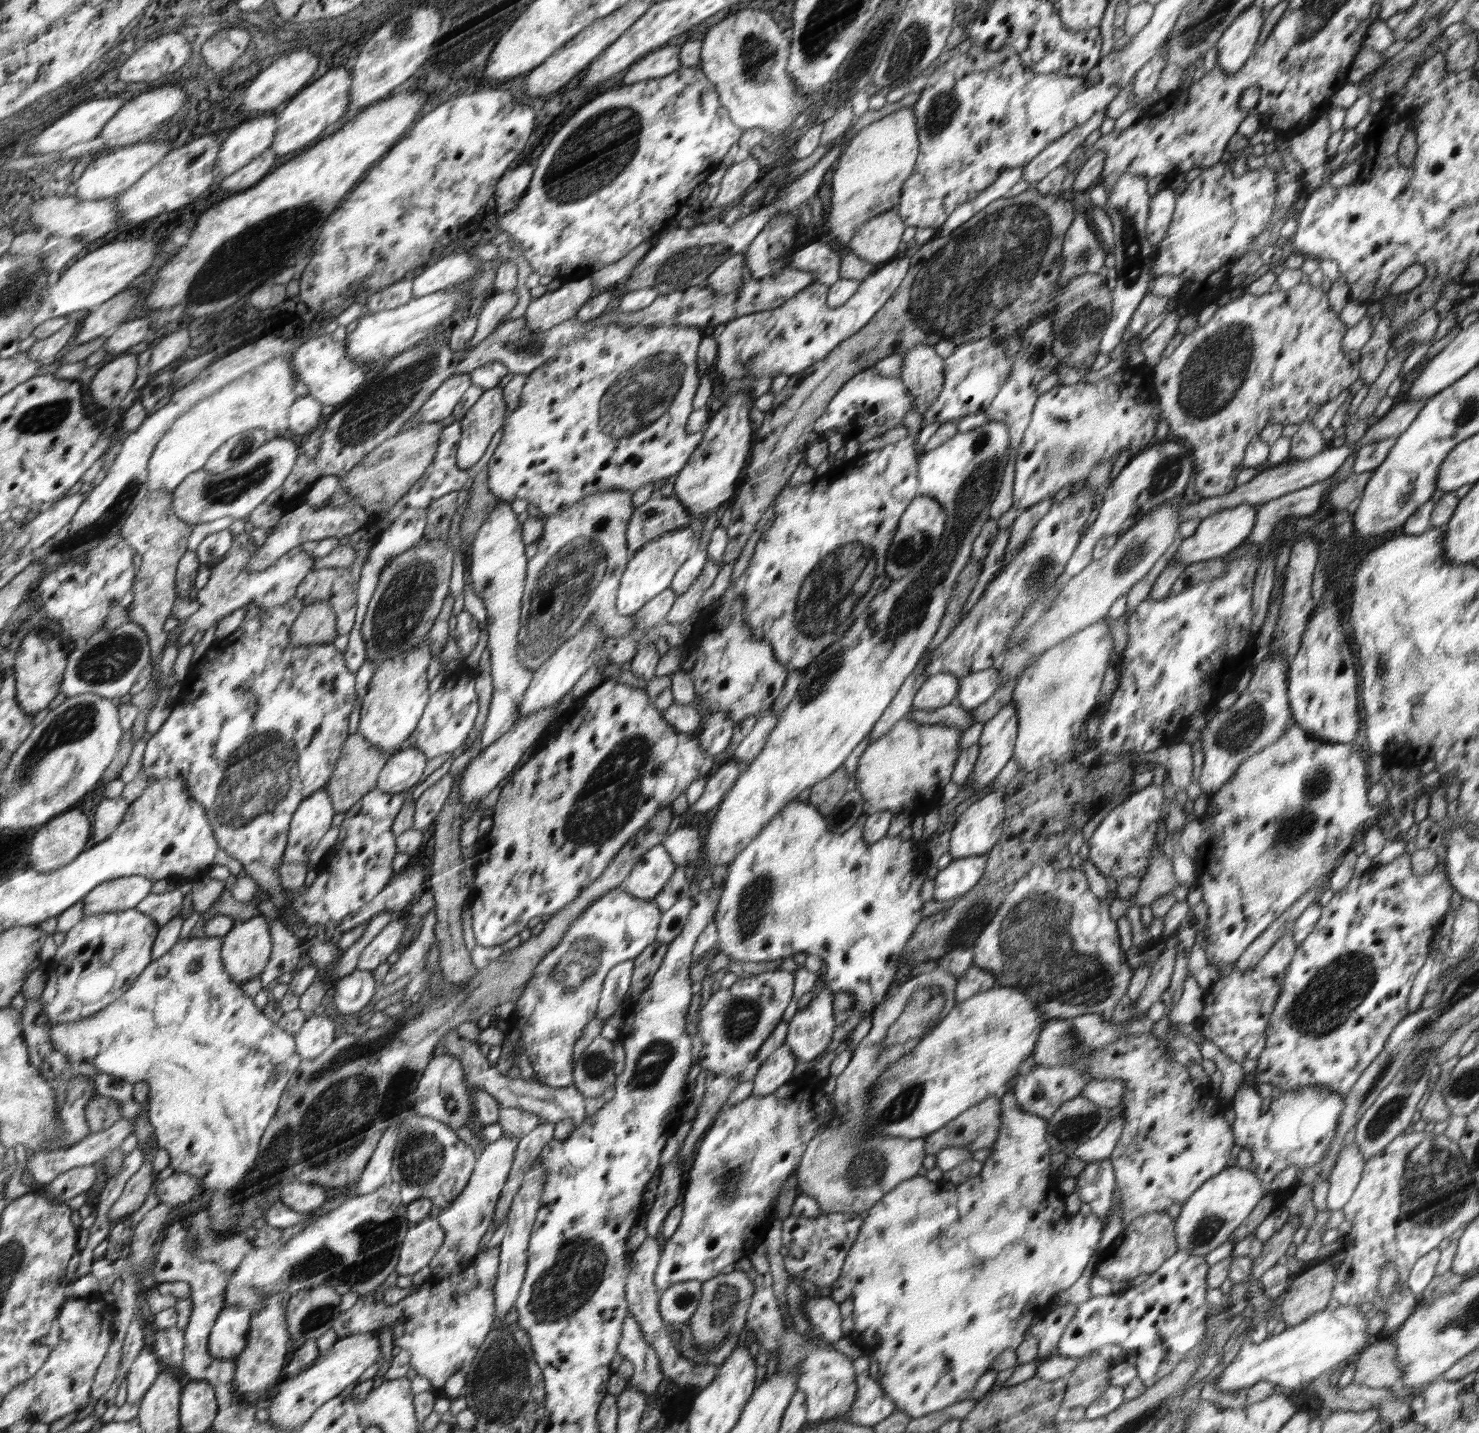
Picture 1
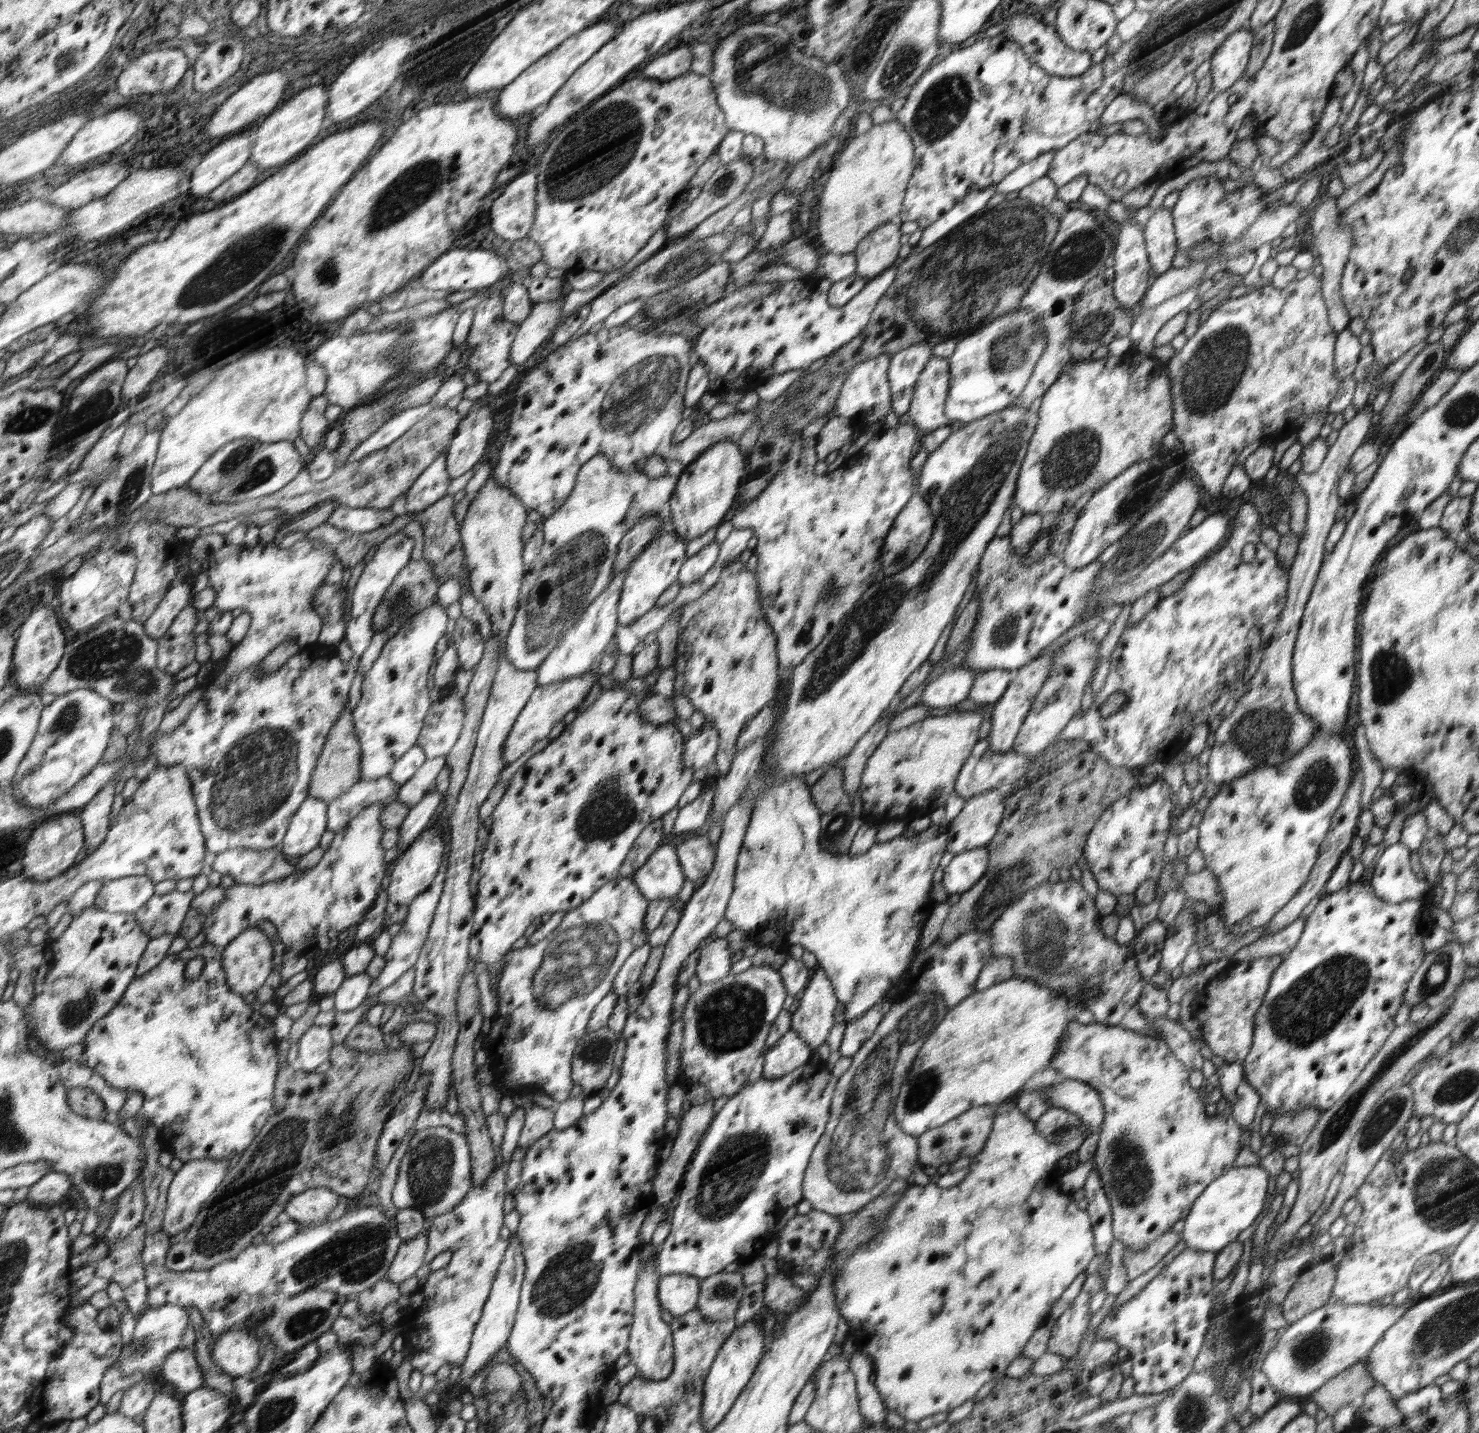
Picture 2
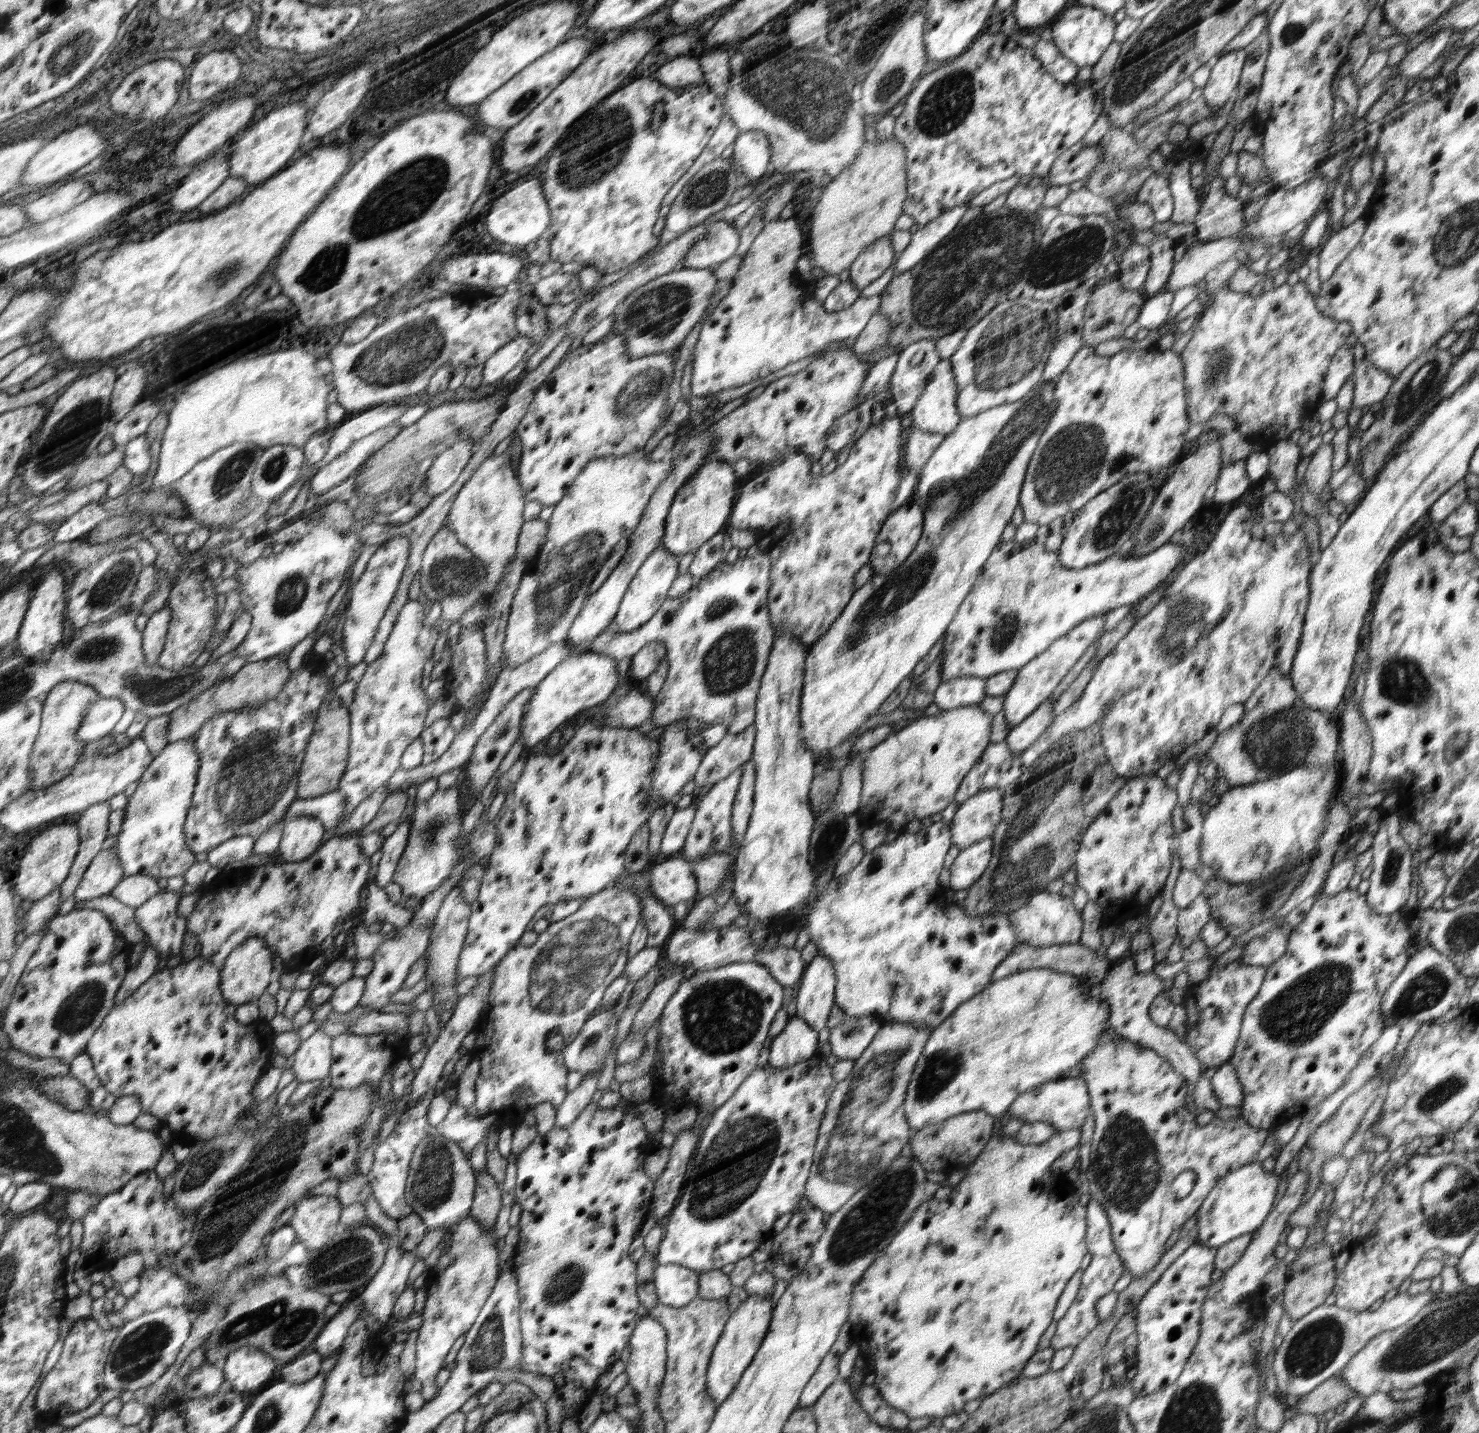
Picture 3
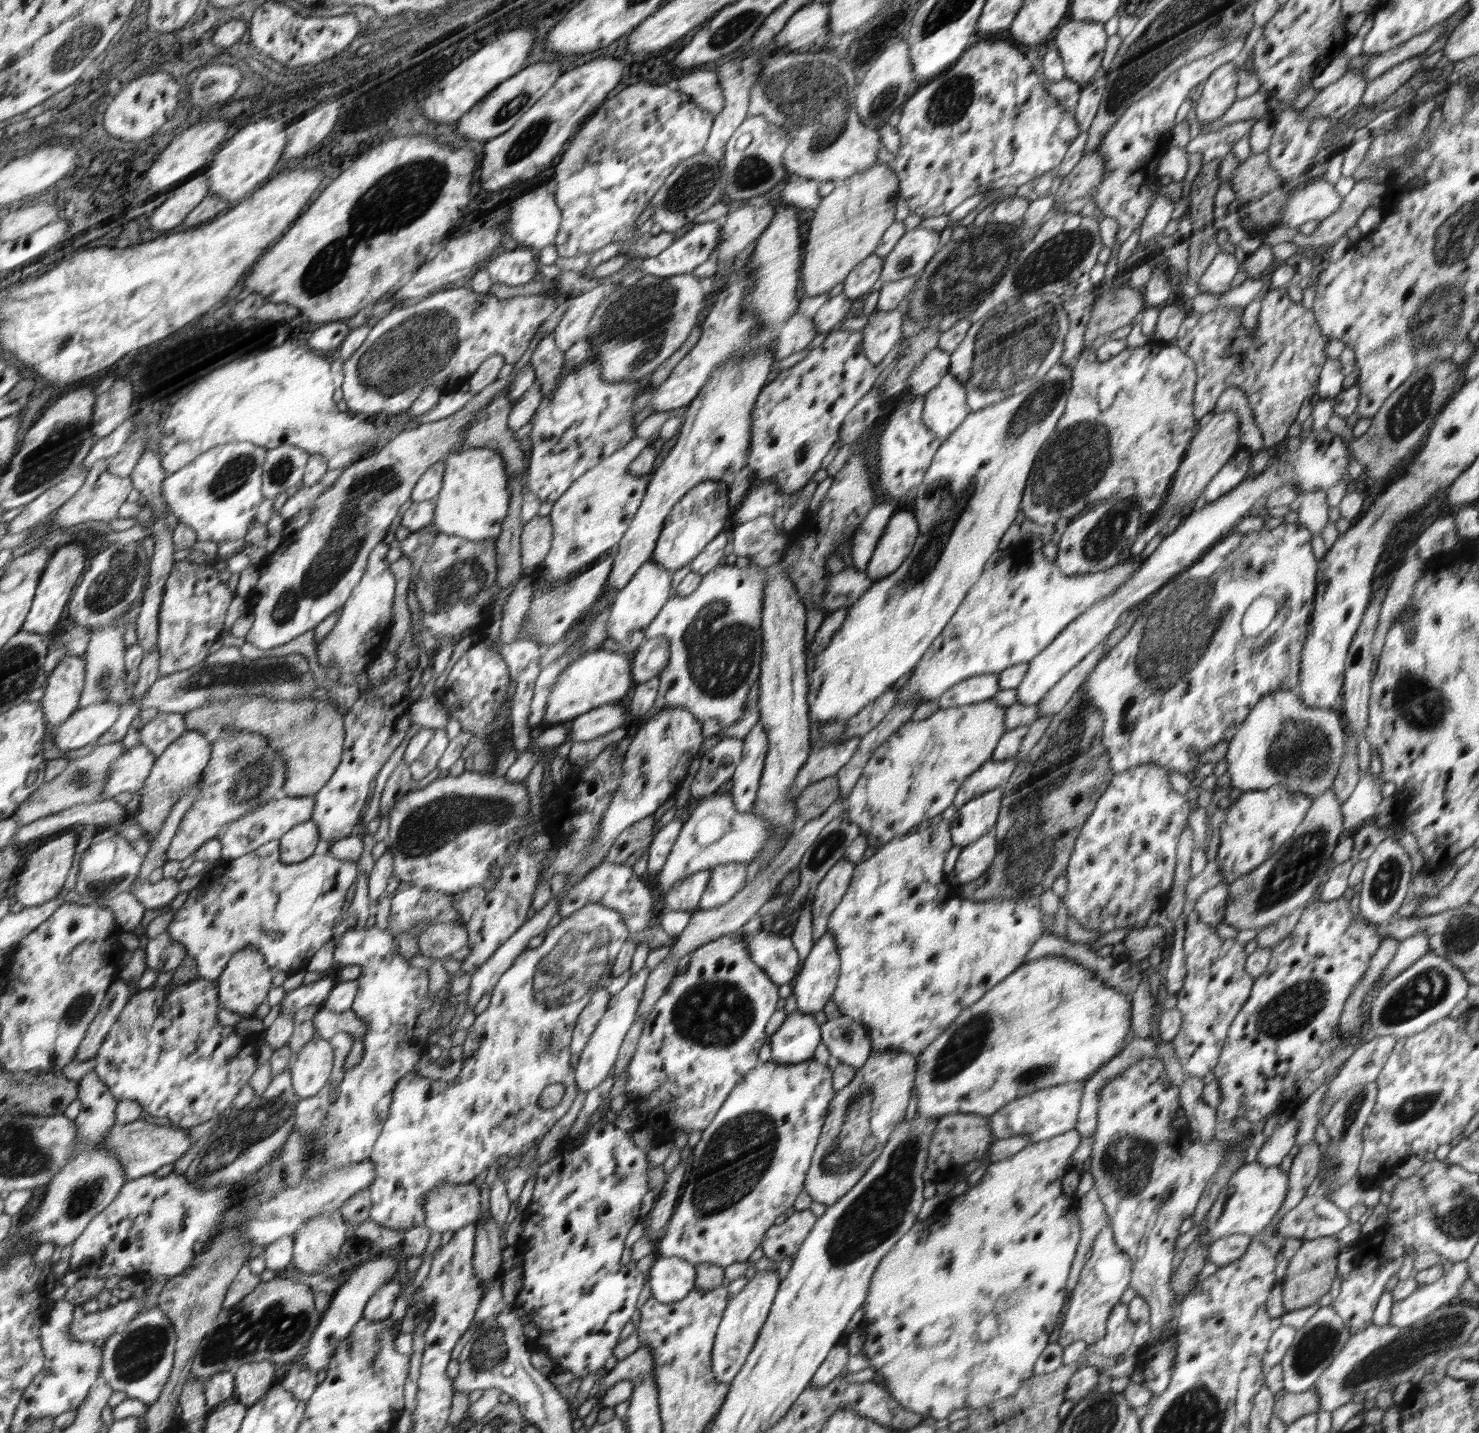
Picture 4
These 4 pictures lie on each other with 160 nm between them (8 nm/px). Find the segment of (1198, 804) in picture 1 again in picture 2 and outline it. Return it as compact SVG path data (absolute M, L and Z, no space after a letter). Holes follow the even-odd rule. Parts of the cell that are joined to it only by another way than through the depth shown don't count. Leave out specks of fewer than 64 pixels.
M1366 404L1357 411L1356 416L1339 430L1339 436L1329 447L1320 468L1312 474L1300 475L1297 479L1307 496L1307 517L1297 555L1289 570L1286 602L1268 648L1263 652L1260 666L1247 685L1247 691L1238 699L1232 713L1214 731L1215 742L1206 764L1208 782L1222 786L1248 772L1256 771L1256 768L1284 763L1296 756L1318 731L1315 722L1298 708L1291 660L1304 607L1324 561L1324 542L1331 526L1336 522L1336 510L1340 508L1338 481L1345 473L1355 450L1366 442L1374 414L1372 404Z

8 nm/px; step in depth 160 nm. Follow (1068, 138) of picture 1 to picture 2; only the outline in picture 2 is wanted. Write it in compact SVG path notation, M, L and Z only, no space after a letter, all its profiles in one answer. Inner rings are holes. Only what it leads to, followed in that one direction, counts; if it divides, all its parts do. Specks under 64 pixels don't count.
M1049 150L1042 156L1035 158L1034 161L1026 162L1020 165L1018 169L1010 175L1003 178L1002 181L997 182L994 187L998 193L1007 194L1008 192L1016 192L1021 188L1028 186L1034 180L1042 178L1050 168L1050 163L1054 158L1056 150Z

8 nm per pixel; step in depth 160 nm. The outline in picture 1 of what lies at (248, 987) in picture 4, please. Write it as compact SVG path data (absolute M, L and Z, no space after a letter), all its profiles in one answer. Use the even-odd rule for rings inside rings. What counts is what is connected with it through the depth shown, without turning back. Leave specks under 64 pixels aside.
M259 914L236 924L225 936L223 961L238 983L255 981L270 964L270 942L268 921Z

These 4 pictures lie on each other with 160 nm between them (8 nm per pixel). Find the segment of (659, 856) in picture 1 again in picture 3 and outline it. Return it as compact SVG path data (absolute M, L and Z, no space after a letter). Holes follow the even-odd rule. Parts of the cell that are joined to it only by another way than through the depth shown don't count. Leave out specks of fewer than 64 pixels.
M666 857L648 868L648 876L650 893L668 908L697 900L698 879L693 864L682 857Z

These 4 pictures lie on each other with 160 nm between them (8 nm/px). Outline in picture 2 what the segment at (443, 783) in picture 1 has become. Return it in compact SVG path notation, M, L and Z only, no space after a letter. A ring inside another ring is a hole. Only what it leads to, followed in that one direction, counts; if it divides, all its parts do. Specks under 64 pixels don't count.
M436 790L433 794L428 792L424 799L420 803L416 804L408 815L406 820L402 822L402 826L399 828L400 836L398 836L397 851L408 849L414 840L425 830L430 822L430 818L436 814L438 806L442 804L442 798L445 797Z

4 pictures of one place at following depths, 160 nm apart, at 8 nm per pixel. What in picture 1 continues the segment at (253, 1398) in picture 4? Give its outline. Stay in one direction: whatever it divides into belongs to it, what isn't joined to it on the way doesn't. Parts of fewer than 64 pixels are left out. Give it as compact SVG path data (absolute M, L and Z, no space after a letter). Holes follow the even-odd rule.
M244 1306L226 1308L213 1329L210 1341L212 1356L223 1363L241 1358L247 1345L252 1311Z

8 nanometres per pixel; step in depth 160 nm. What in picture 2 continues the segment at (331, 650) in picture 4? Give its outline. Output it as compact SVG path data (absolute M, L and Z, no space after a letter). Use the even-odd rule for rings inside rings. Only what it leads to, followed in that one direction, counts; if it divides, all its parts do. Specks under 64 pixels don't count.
M398 531L397 533L390 535L386 540L383 540L378 545L378 550L376 550L372 559L365 564L363 572L352 594L351 618L347 624L348 626L346 627L344 636L344 640L348 642L350 650L353 652L352 659L355 661L359 660L362 653L371 643L371 638L375 635L372 622L373 614L378 605L380 605L380 601L382 601L382 596L385 591L392 586L396 575L411 559L410 554L412 548L414 548L414 540L406 535L404 531Z

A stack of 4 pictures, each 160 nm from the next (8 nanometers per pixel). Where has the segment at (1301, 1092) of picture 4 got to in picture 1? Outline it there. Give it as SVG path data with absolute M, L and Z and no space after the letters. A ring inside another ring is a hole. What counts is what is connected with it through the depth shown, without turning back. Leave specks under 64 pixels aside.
M1402 853L1398 859L1386 865L1370 866L1360 877L1352 877L1343 890L1336 891L1334 897L1324 908L1319 921L1315 924L1312 932L1298 945L1289 967L1284 975L1284 982L1281 988L1279 999L1274 1005L1268 1021L1268 1036L1263 1051L1257 1058L1254 1083L1272 1084L1280 1088L1281 1092L1299 1092L1308 1084L1329 1085L1336 1094L1346 1096L1366 1067L1380 1054L1380 1051L1387 1042L1392 1030L1397 1024L1409 1014L1408 995L1411 991L1417 972L1424 966L1429 954L1429 944L1438 935L1439 927L1448 907L1451 904L1454 888L1444 875L1445 863L1437 862L1437 865L1430 873L1414 875L1410 863L1410 855Z

